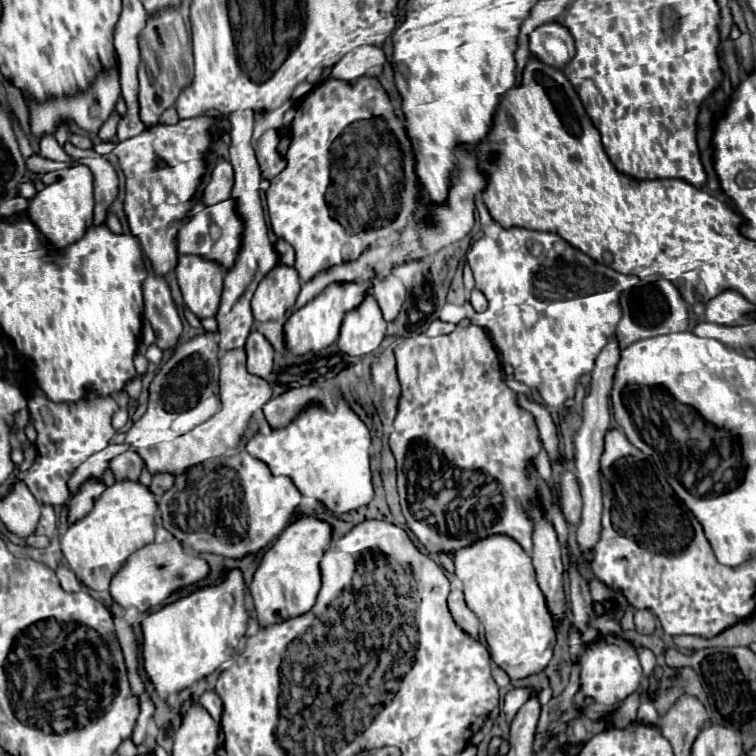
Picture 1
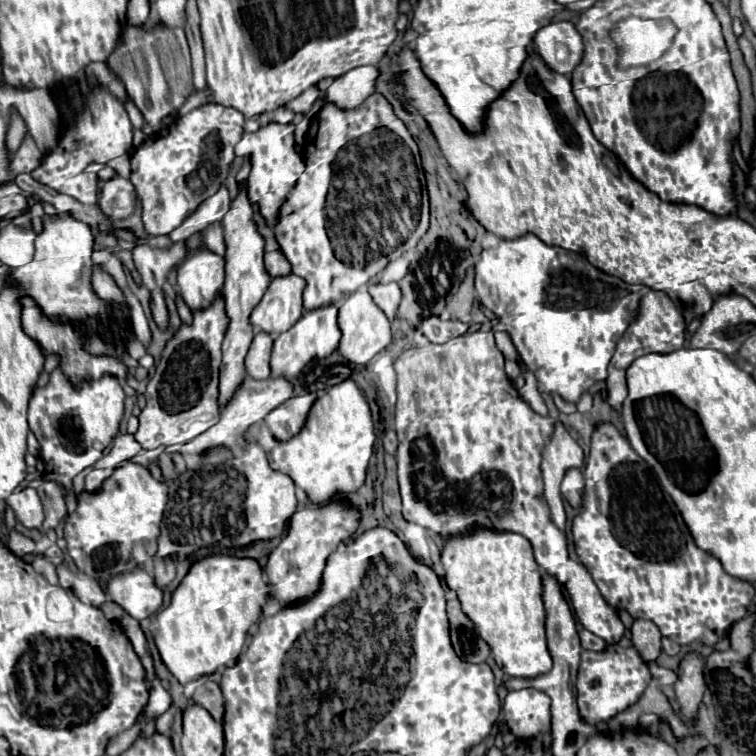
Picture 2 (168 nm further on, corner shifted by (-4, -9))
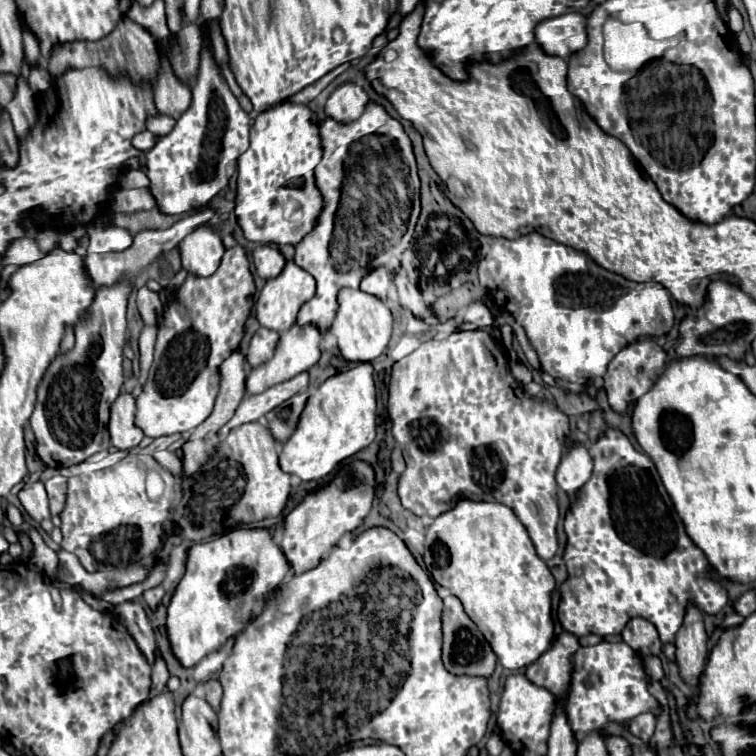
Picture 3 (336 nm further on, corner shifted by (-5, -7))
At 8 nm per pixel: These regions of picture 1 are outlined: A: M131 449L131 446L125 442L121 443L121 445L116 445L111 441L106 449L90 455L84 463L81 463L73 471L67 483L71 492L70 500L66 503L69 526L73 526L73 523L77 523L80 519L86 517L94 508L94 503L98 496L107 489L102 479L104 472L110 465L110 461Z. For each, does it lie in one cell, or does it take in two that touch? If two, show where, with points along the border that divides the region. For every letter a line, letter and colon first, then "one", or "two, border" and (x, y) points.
A: two, border (101, 482), (94, 480), (86, 481), (71, 494)

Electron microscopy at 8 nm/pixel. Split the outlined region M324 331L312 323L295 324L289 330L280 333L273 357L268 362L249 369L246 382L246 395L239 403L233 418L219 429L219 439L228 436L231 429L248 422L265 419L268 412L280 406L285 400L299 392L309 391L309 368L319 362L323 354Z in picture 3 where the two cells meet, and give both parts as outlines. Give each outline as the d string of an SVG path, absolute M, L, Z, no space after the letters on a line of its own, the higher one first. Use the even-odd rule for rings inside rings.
M296 323L289 330L280 333L273 357L261 366L248 370L246 394L260 394L267 388L271 388L271 386L276 386L276 384L294 378L297 374L309 371L309 368L319 362L323 354L324 333L317 325L312 323L304 323L304 325Z
M306 371L290 380L271 386L260 394L246 394L239 403L233 418L219 429L219 439L222 440L228 436L230 430L236 426L265 419L268 412L280 406L285 400L289 400L294 394L309 391L308 382L309 376Z

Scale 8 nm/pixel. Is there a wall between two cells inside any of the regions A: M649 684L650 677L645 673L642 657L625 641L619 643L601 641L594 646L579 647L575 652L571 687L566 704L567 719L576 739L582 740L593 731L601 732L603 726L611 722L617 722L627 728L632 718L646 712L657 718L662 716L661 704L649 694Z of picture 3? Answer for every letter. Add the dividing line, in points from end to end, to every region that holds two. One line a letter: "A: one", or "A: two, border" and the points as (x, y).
A: one

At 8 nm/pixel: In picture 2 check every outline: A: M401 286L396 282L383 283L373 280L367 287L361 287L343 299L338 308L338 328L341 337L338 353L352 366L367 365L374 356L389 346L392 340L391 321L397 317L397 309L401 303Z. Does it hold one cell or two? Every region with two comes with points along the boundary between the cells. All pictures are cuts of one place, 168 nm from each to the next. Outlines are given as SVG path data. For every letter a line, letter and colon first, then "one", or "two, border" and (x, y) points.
A: two, border (367, 287), (367, 292), (374, 303), (390, 321)

